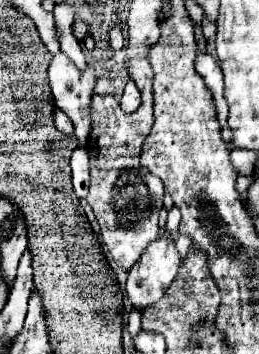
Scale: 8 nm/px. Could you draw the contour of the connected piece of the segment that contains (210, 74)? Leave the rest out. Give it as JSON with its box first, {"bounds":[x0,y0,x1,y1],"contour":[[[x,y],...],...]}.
{"bounds":[194,50,228,126],"contour":[[[196,50],[196,60],[194,60],[194,66],[196,66],[196,72],[204,78],[206,86],[212,90],[214,94],[214,102],[216,102],[216,108],[218,108],[218,122],[224,126],[226,124],[226,116],[228,116],[228,104],[222,96],[222,90],[224,90],[224,78],[222,78],[222,72],[220,72],[220,66],[216,64],[216,60],[206,54],[206,52],[200,52]]]}

